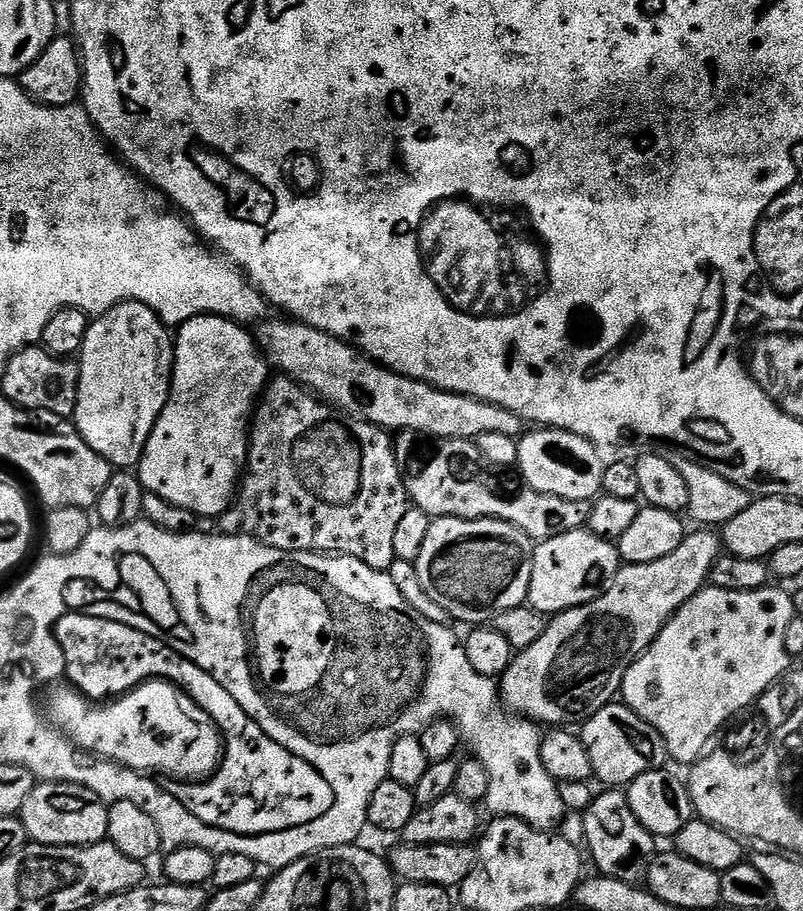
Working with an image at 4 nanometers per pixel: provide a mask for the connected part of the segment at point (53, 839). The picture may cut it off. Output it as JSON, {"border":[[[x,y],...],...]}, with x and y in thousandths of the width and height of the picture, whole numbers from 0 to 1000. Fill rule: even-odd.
{"border":[[[76,856],[46,859],[22,892],[36,923],[62,929],[128,926],[134,921],[134,883],[106,861]]]}

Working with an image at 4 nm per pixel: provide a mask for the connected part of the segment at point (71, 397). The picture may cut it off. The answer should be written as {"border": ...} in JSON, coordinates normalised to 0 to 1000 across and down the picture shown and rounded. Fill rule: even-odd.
{"border":[[[52,380],[29,382],[12,393],[2,415],[2,432],[12,441],[37,452],[61,452],[81,459],[95,456],[95,438],[100,427],[100,402],[93,394],[65,391]]]}

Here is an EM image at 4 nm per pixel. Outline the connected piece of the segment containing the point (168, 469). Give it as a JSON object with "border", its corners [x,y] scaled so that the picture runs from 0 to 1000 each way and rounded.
{"border":[[[243,347],[232,352],[230,356],[223,357],[222,363],[217,369],[219,396],[214,403],[214,427],[209,434],[207,446],[202,450],[202,454],[182,485],[179,497],[172,510],[172,521],[181,540],[197,542],[197,547],[207,547],[207,551],[212,551],[217,555],[227,555],[227,560],[237,560],[245,569],[254,569],[254,566],[273,569],[289,557],[309,504],[311,462],[329,427],[336,420],[336,412],[334,413],[335,396],[331,394],[330,387],[326,385],[318,368],[313,363],[308,364],[304,360],[308,359],[303,355],[283,351],[279,347]]]}

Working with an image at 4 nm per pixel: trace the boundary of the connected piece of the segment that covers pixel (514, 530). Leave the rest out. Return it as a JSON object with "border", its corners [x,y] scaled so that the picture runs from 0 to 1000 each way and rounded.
{"border":[[[549,566],[539,570],[535,582],[531,586],[531,595],[526,595],[526,604],[516,618],[521,626],[521,634],[526,638],[531,652],[535,652],[535,656],[540,656],[540,661],[545,661],[545,665],[550,665],[550,670],[555,670],[555,674],[560,674],[564,682],[573,684],[574,681],[575,684],[583,685],[582,687],[603,687],[616,682],[620,674],[625,674],[630,670],[646,667],[656,660],[663,622],[665,621],[665,594],[650,582],[645,582],[645,577],[640,577],[629,571],[614,571],[611,569],[577,571],[569,566]]]}

